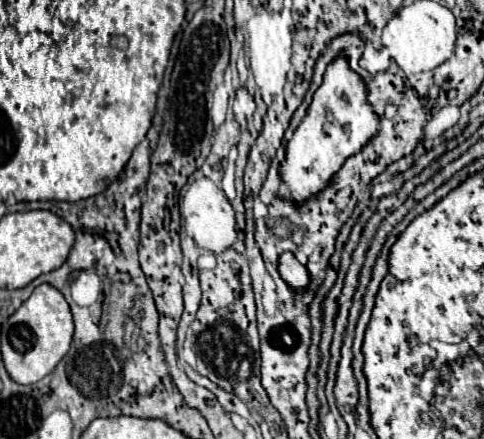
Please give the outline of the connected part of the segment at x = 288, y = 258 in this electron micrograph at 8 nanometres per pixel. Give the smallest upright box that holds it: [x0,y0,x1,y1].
[277,252,311,293]

